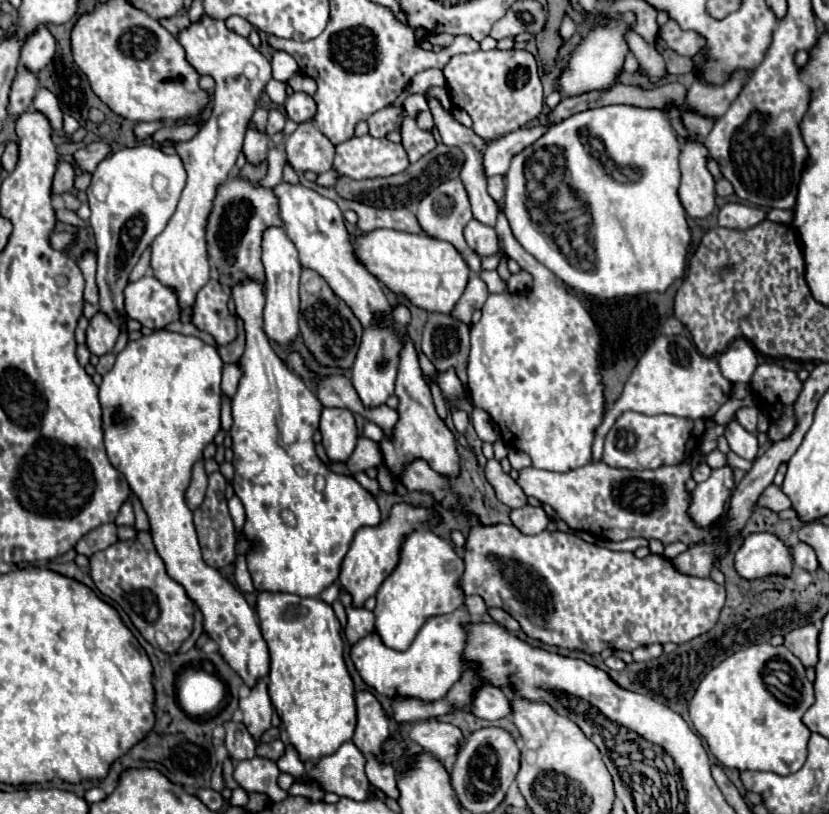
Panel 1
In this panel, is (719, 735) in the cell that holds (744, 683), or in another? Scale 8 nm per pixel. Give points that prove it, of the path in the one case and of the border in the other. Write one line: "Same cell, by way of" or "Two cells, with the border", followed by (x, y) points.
Same cell, by way of (726, 708)

